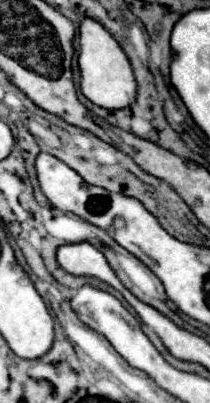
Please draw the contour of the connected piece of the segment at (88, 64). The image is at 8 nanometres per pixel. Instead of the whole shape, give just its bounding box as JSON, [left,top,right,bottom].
[79,17,137,111]

